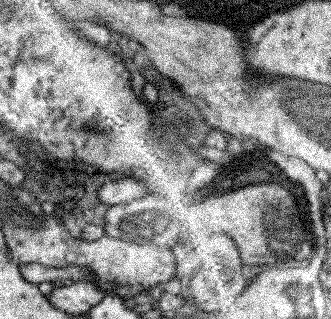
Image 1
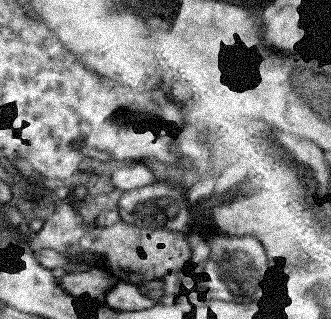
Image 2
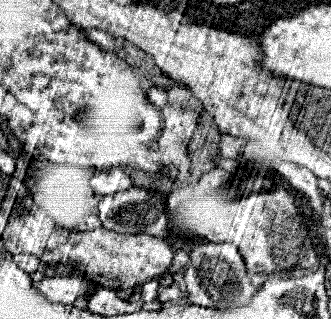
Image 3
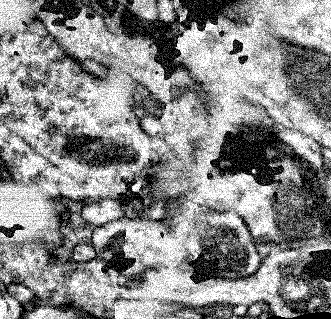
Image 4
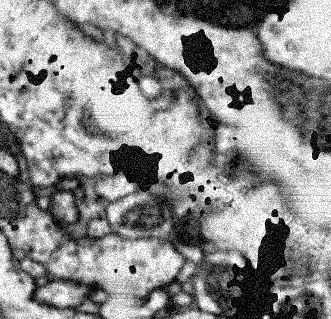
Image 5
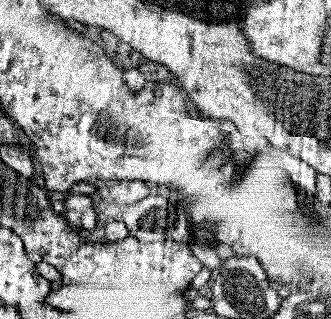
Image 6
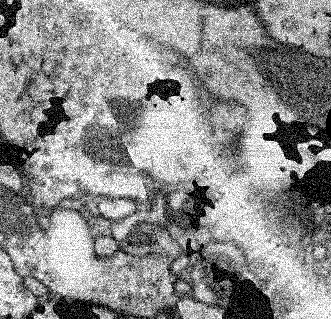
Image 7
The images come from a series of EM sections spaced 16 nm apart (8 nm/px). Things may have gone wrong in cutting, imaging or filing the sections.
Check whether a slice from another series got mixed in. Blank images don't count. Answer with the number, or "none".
none

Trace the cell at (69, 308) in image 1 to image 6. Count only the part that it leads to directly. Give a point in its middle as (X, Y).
(70, 298)

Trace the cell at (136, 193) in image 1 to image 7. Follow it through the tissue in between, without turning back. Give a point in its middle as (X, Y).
(110, 208)

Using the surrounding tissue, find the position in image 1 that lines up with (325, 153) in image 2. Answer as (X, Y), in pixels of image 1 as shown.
(314, 172)

